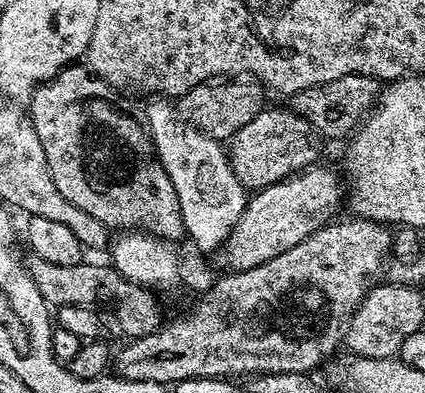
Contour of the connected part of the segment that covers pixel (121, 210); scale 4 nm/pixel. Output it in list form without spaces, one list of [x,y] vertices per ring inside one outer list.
[[[84,66],[66,67],[52,80],[36,85],[36,91],[30,97],[30,125],[42,142],[50,177],[71,205],[90,214],[109,230],[139,230],[157,236],[159,240],[183,241],[186,233],[178,194],[174,194],[174,182],[170,182],[166,170],[156,159],[152,132],[141,117],[139,120],[132,113],[126,101],[116,101],[112,95],[114,92],[109,84]]]

